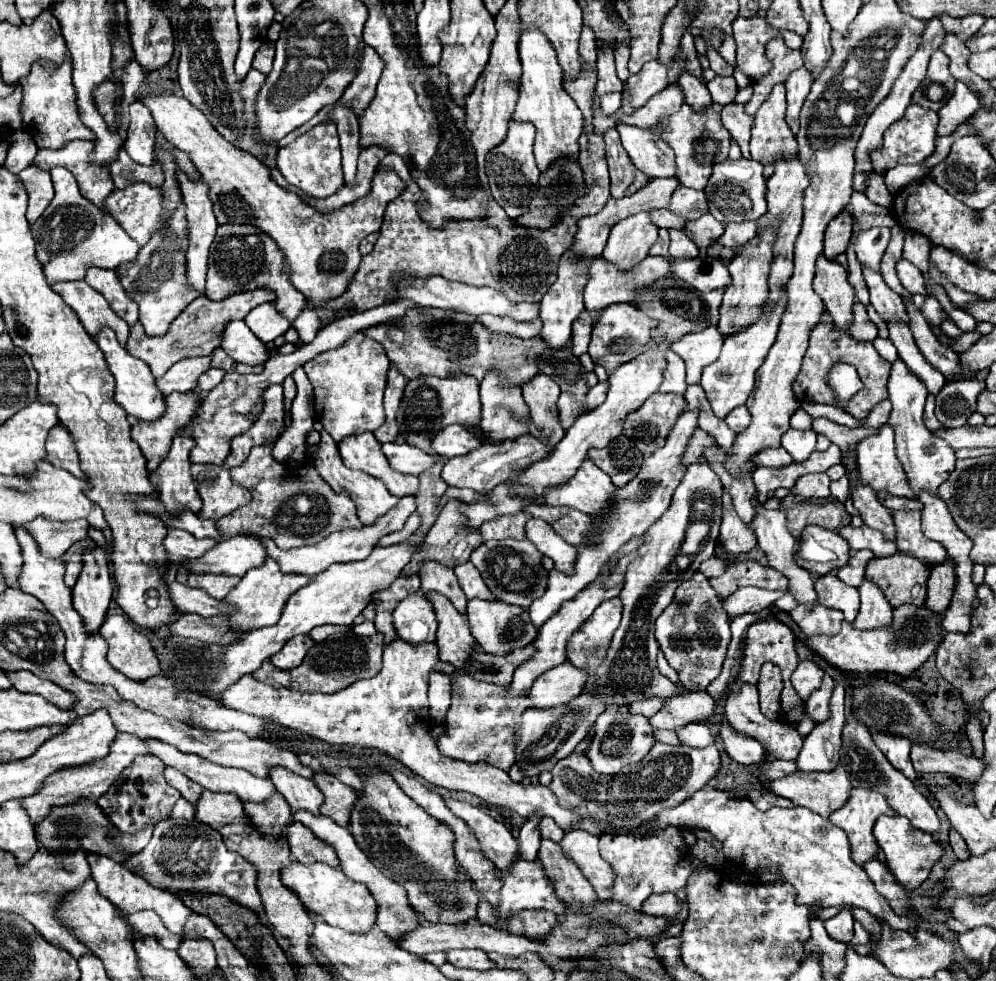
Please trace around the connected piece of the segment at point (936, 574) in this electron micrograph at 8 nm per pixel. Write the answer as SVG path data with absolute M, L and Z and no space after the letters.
M952 561L932 567L928 577L928 597L924 605L934 613L944 613L952 601L954 587L956 587L956 573Z

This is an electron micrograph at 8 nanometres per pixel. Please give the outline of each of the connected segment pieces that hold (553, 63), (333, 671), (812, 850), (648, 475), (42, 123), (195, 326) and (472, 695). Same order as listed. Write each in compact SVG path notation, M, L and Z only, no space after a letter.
M522 31L520 37L520 61L522 61L522 87L514 121L532 123L536 127L536 167L544 173L558 157L578 159L578 137L582 135L582 113L574 99L562 89L562 67L550 41L540 31Z
M348 633L342 637L338 635L336 639L328 637L322 643L316 643L314 649L308 651L304 663L298 665L296 669L288 669L288 671L274 669L270 673L270 661L264 661L262 667L254 673L254 677L268 685L286 687L300 693L336 693L340 689L346 689L358 679L374 677L374 673L382 669L382 649L384 649L384 637L380 633L376 633L374 637L358 637L354 633Z
M702 789L686 799L682 805L674 809L662 811L654 821L632 829L632 831L618 831L622 835L644 835L642 829L656 827L656 825L684 825L688 829L702 827L710 831L722 843L722 855L750 873L760 871L760 881L768 883L790 883L796 889L798 905L814 905L820 903L822 907L830 905L854 905L862 907L874 917L886 921L892 929L908 929L912 923L918 927L934 929L938 935L956 941L956 933L950 931L946 925L928 923L918 915L896 915L888 901L876 893L870 877L860 865L854 865L850 859L850 845L846 835L832 825L828 819L820 815L795 807L792 809L773 807L768 811L758 811L748 797L738 797L730 791L716 791L716 789Z
M684 411L678 419L678 423L674 425L674 429L670 431L666 445L658 451L654 451L650 457L644 459L638 475L626 485L616 489L614 501L610 503L610 507L606 509L606 515L602 517L592 517L586 515L582 511L572 509L566 517L558 519L556 523L552 523L554 531L566 539L568 543L572 543L574 547L578 547L578 559L574 565L574 575L564 575L558 571L550 571L550 579L548 579L548 589L546 593L534 601L530 605L530 619L536 627L540 627L546 619L550 619L554 613L558 613L560 605L568 599L572 599L578 591L582 591L588 583L592 583L598 575L602 565L630 539L640 537L642 533L646 533L646 529L658 521L666 509L670 507L672 495L680 483L680 479L684 477L684 465L680 463L680 457L688 445L690 435L694 433L694 429L698 427L698 413L696 411Z
M70 59L64 61L60 67L46 63L34 63L32 71L22 81L18 81L24 89L22 97L22 117L24 117L24 131L30 133L30 137L36 141L38 147L46 149L60 149L62 145L74 141L74 139L86 139L94 141L94 133L78 121L78 105L76 105L76 93L72 85L72 63Z
M254 289L254 291L244 291L244 293L234 293L222 301L210 301L208 297L198 297L194 303L190 303L180 315L178 319L172 321L170 329L166 335L162 337L150 337L144 333L142 325L136 323L130 327L130 337L128 337L128 353L138 357L138 359L146 359L148 367L152 369L152 375L158 379L162 377L174 363L178 363L184 357L198 357L198 355L210 355L216 347L220 347L222 343L222 329L226 329L226 325L232 319L244 319L244 311L250 311L262 303L274 301L274 293L272 289Z
M456 675L452 679L452 705L446 715L446 735L438 737L438 747L444 755L468 763L484 761L488 765L500 767L504 771L514 763L514 729L522 713L530 707L528 695L518 701L518 705L506 705L506 687L492 685L484 681L474 681L472 677Z

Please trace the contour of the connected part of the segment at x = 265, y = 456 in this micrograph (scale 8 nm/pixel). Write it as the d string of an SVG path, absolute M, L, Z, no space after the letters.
M272 445L254 447L248 459L240 467L230 471L234 483L242 485L244 489L252 489L252 501L244 509L238 509L218 521L218 531L222 533L222 539L250 533L270 537L280 549L294 549L314 545L334 531L362 527L356 515L356 505L348 495L334 493L316 469L278 463L272 459L270 451Z

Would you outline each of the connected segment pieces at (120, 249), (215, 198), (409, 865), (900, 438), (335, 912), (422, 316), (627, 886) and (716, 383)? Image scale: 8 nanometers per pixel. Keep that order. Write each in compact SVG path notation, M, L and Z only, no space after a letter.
M64 167L50 171L56 195L44 215L32 225L32 237L36 241L36 257L42 263L48 285L58 281L78 281L86 277L86 269L116 269L120 263L134 261L140 245L126 237L126 231L110 217L104 215L94 203L80 195L78 183Z
M154 93L144 97L142 103L152 111L158 131L180 151L188 153L202 179L210 185L210 199L220 225L250 223L268 233L286 257L292 285L302 291L312 305L320 305L344 293L362 259L358 251L360 241L380 229L386 205L402 193L402 179L396 177L392 169L376 169L370 193L366 197L344 205L334 213L318 213L316 209L310 209L310 205L306 205L296 193L286 191L272 181L266 165L228 143L210 125L206 115L184 97L174 93Z
M362 769L364 777L364 791L358 793L358 803L352 811L350 831L358 843L360 849L370 857L386 877L394 879L398 885L402 885L410 897L410 905L430 923L450 923L450 925L462 925L476 917L478 911L478 893L472 889L472 883L458 873L458 863L454 857L454 833L442 825L436 817L430 817L416 801L406 797L402 789L394 783L394 779L386 773L366 773Z
M898 357L892 363L890 379L888 379L888 393L892 401L892 413L888 419L888 425L892 425L896 433L896 455L900 457L900 463L908 475L908 483L914 491L914 497L918 497L920 491L928 491L932 495L938 493L938 487L948 479L948 475L954 471L954 451L946 445L946 441L938 439L932 431L928 431L922 423L922 411L926 401L926 385L910 373L906 363Z
M294 861L282 871L282 881L300 897L308 911L320 915L328 925L342 927L350 933L368 933L376 923L376 901L366 885L350 881L338 867L328 867L324 863L302 865Z
M442 309L410 313L402 325L378 325L378 329L366 329L366 335L384 345L392 365L396 365L408 379L418 375L448 377L450 373L468 373L482 381L486 371L498 369L508 375L510 383L522 385L536 375L538 361L542 361L544 351L550 349L542 337L520 339L506 333L492 333L476 315Z
M674 827L654 833L654 837L600 835L600 855L612 863L616 875L612 901L618 901L630 909L640 909L652 893L682 889L692 873L692 851Z
M782 293L780 301L772 307L772 313L770 313L770 321L766 321L768 317L762 313L760 321L750 325L746 331L734 335L734 337L726 337L724 345L722 345L722 353L720 357L704 367L704 373L702 373L702 389L706 391L706 397L712 405L712 411L716 417L726 417L730 409L738 407L738 405L744 405L748 395L752 393L754 389L754 373L758 369L758 365L764 363L768 351L770 351L770 345L774 345L774 339L776 339L776 333L778 333L778 325L780 325L780 317L782 317L782 311L784 311L784 305L786 305L786 293Z

